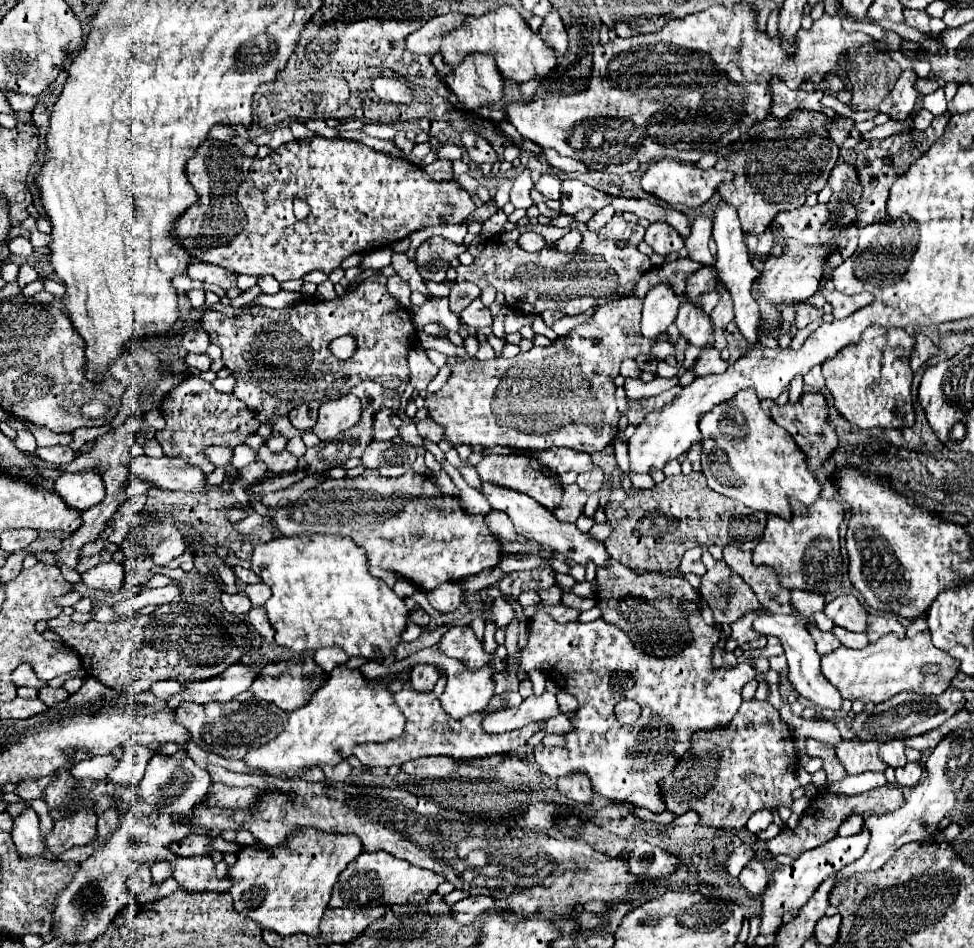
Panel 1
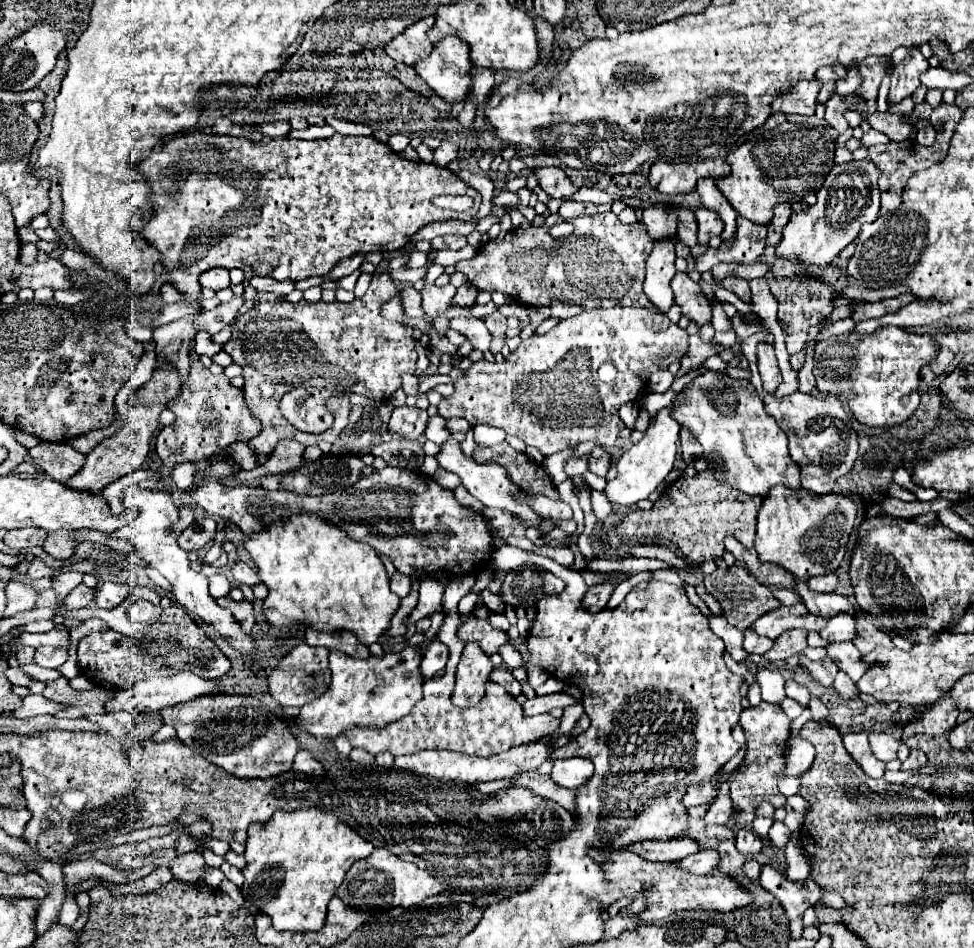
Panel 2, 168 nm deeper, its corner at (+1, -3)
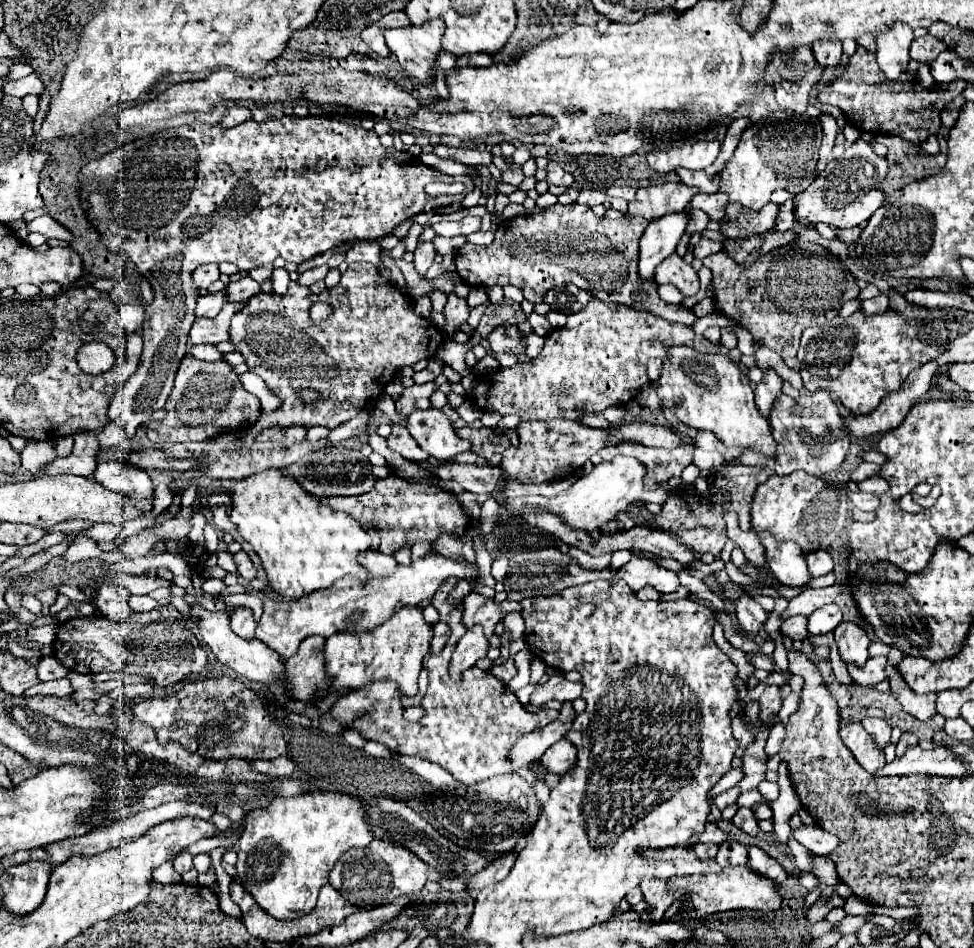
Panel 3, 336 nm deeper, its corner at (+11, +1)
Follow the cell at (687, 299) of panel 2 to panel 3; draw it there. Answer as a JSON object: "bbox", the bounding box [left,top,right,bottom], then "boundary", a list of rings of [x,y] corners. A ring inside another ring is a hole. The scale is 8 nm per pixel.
{"bbox":[654,253,698,297],"boundary":[[[676,253],[666,257],[656,267],[654,279],[656,279],[656,283],[670,283],[670,285],[678,287],[678,291],[684,297],[694,297],[698,293],[698,275],[696,275],[696,271],[692,269],[692,265],[684,263],[684,259],[678,257]]]}

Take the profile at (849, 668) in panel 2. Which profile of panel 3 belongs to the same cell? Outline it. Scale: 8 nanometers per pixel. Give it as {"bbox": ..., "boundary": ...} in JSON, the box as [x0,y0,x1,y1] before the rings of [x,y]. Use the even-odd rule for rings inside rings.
{"bbox":[848,657,888,687],"boundary":[[[870,657],[864,667],[848,665],[848,673],[850,673],[850,677],[852,677],[858,685],[874,687],[876,683],[880,683],[880,681],[886,679],[886,673],[884,673],[886,663],[888,663],[888,657]]]}

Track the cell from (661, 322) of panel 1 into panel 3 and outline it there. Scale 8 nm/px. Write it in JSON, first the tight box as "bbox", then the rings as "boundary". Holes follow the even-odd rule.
{"bbox":[638,213,686,281],"boundary":[[[686,213],[664,215],[650,223],[640,239],[640,261],[638,275],[642,281],[654,281],[654,269],[668,255],[674,253],[680,237],[686,229]]]}

